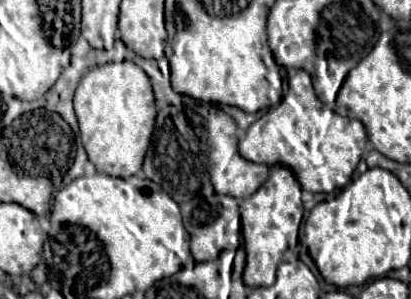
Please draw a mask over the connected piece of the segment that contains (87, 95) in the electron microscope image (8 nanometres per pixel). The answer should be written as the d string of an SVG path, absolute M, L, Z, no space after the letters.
M133 62L103 64L89 70L75 90L75 114L81 140L97 172L129 178L141 172L143 158L150 148L155 124L155 100L147 74Z

